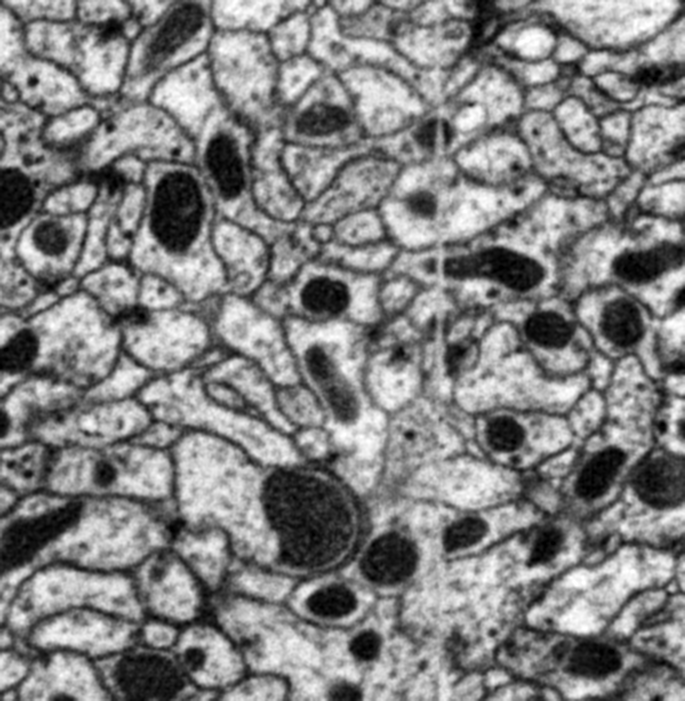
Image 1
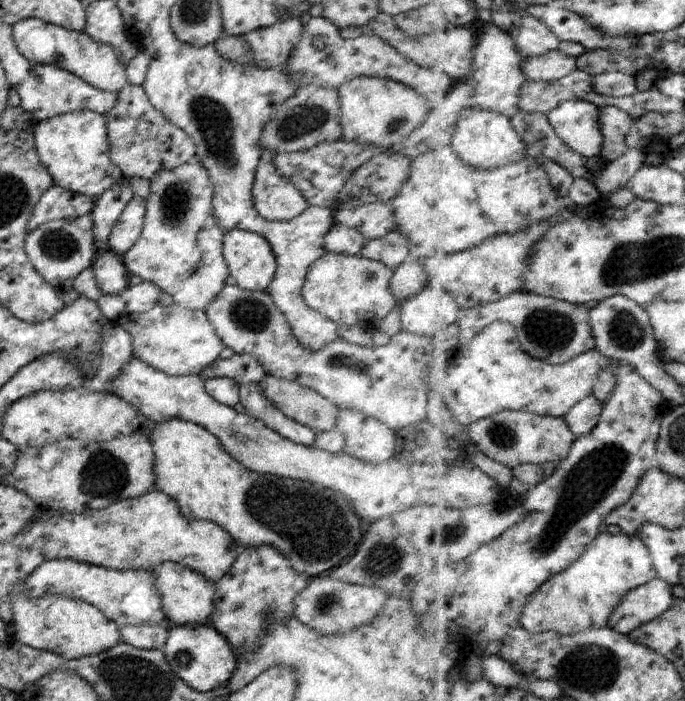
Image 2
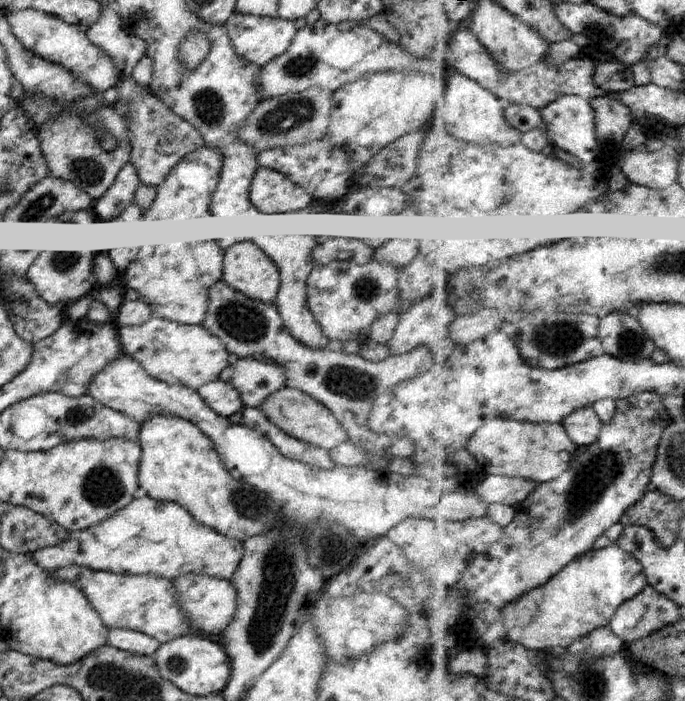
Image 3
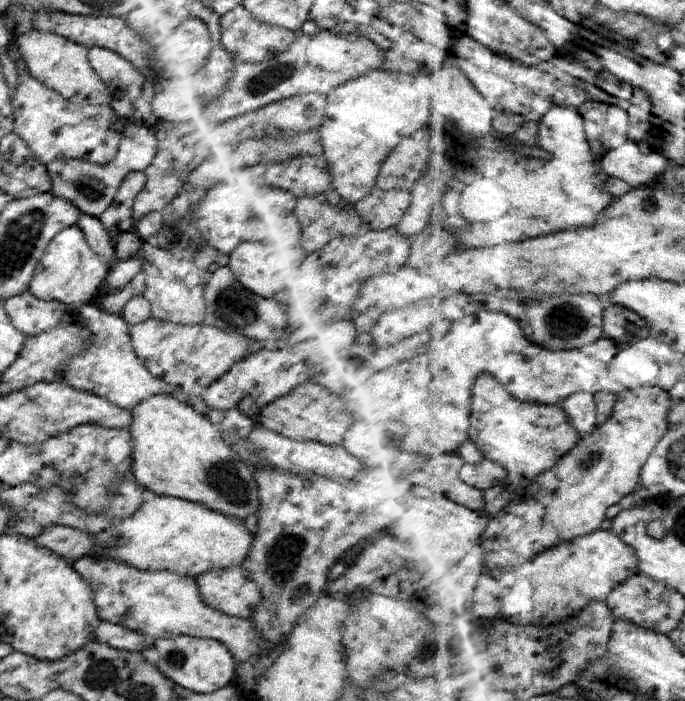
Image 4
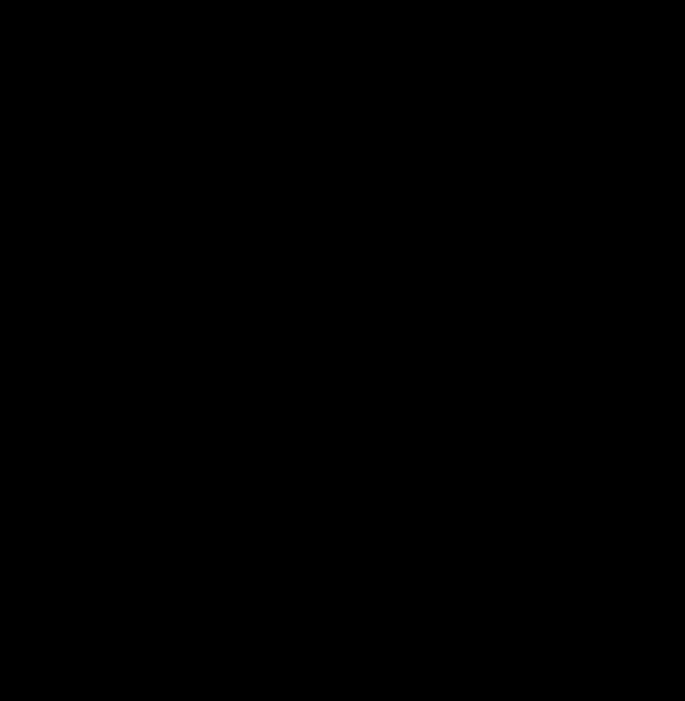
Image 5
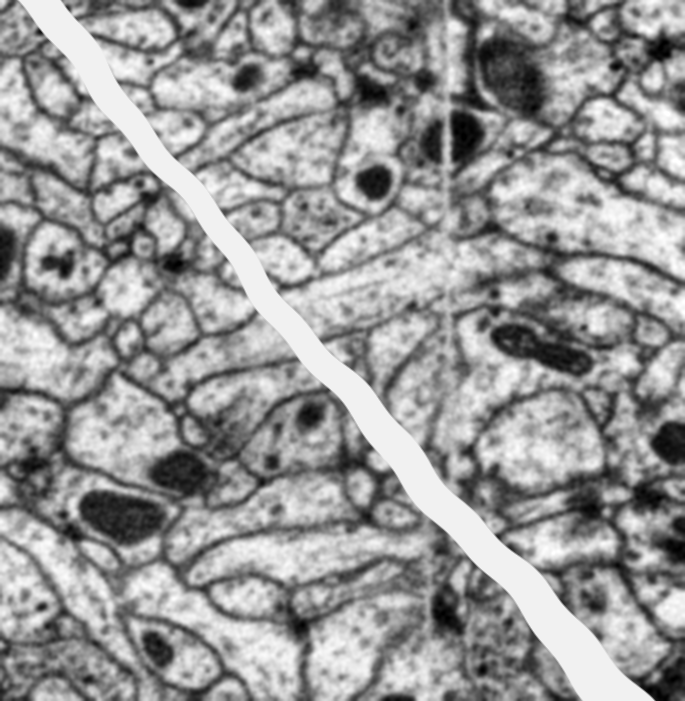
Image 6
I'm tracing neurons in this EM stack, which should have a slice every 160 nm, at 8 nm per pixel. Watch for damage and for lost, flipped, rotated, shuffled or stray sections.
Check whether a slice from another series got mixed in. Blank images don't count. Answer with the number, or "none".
none

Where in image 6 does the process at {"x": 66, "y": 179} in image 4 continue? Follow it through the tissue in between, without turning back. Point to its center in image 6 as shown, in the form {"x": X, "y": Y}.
{"x": 165, "y": 135}

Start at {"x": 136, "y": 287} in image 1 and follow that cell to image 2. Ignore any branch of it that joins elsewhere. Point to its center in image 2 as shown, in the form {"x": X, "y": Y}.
{"x": 109, "y": 275}

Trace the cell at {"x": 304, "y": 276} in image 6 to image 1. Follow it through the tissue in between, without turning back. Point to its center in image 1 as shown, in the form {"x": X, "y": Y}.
{"x": 246, "y": 256}

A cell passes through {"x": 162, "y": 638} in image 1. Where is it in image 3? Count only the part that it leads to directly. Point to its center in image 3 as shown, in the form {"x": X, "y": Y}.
{"x": 133, "y": 642}

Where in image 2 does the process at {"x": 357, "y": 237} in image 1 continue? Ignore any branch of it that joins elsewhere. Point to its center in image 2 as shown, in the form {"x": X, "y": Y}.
{"x": 376, "y": 220}

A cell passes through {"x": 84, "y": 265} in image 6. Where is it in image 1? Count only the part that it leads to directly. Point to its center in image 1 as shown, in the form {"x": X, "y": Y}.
{"x": 47, "y": 248}

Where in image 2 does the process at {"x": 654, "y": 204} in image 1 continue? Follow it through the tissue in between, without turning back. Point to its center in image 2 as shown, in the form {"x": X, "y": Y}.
{"x": 659, "y": 184}

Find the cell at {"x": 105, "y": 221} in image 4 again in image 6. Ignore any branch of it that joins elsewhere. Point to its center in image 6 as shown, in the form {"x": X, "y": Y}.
{"x": 108, "y": 203}

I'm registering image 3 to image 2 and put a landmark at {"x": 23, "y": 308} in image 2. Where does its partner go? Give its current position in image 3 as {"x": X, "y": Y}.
{"x": 23, "y": 320}

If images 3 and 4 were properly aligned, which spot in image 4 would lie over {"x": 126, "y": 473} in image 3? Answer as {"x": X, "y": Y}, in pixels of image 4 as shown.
{"x": 128, "y": 468}

